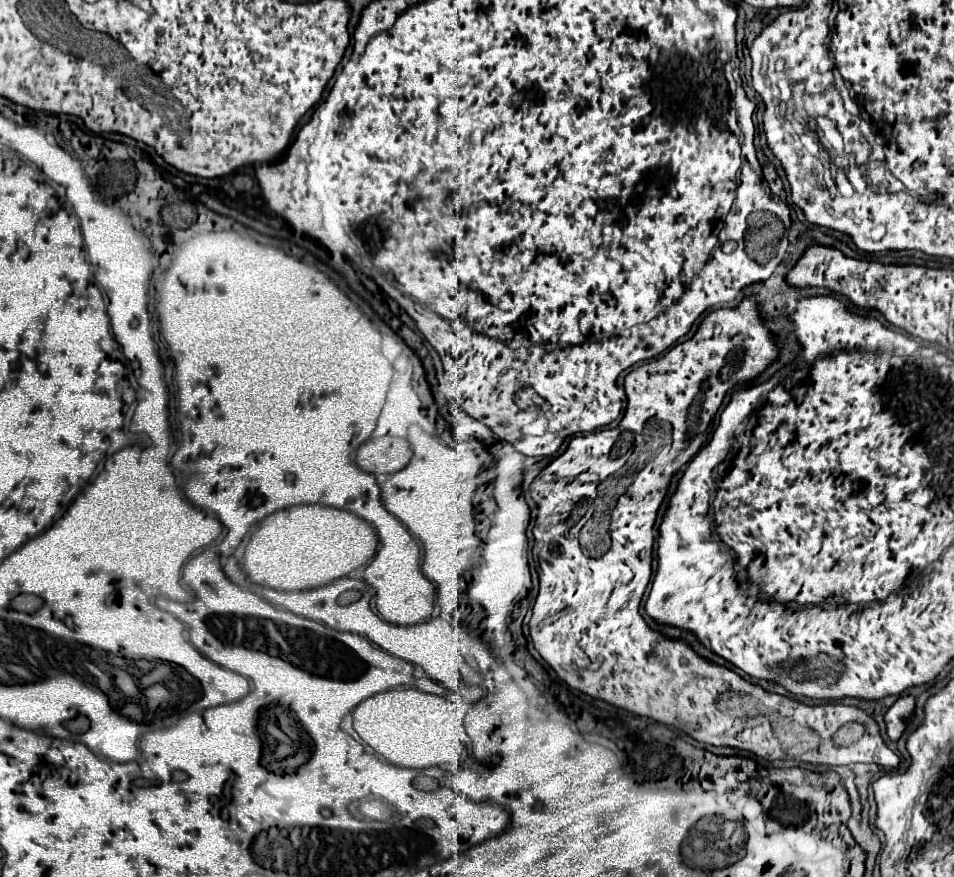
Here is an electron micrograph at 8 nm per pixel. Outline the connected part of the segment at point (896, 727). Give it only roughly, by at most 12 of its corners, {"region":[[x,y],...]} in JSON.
{"region":[[900,696],[884,716],[886,734],[898,740],[914,710],[914,696]]}

